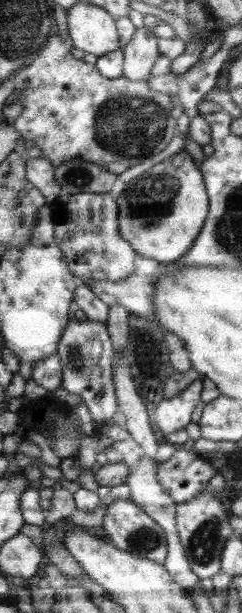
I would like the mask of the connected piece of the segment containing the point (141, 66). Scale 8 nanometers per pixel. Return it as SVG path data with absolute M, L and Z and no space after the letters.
M142 27L134 31L133 38L121 50L124 54L123 77L131 80L147 78L160 53L157 38L153 29Z

